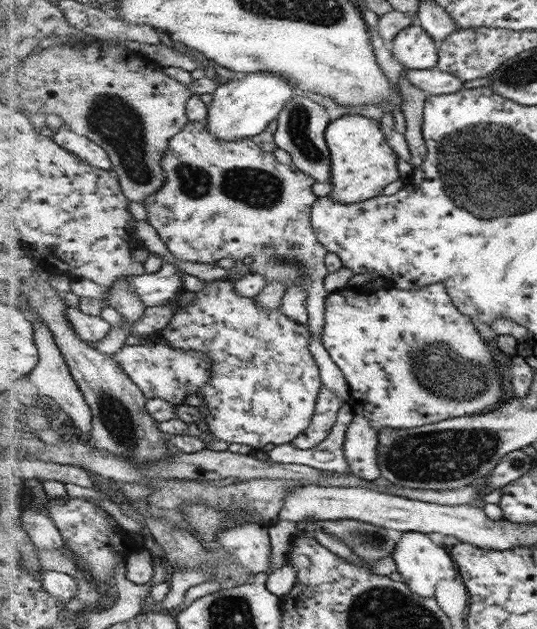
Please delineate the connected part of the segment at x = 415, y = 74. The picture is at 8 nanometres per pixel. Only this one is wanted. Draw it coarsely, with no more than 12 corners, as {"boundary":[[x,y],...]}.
{"boundary":[[408,69],[403,75],[429,96],[456,93],[459,77],[441,69]]}

